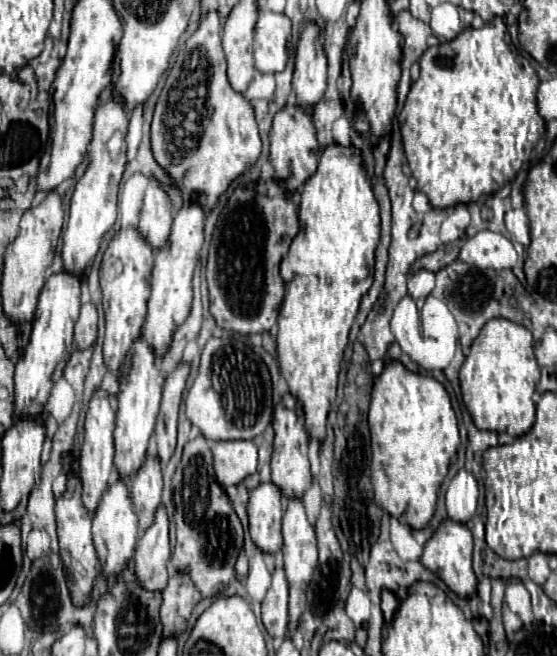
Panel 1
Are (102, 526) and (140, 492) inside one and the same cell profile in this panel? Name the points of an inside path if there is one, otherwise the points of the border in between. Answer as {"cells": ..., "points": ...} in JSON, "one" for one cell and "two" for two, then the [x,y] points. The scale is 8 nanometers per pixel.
{"cells":"two","points":[[128,479],[131,498],[133,499],[135,510],[138,512],[140,533]]}

